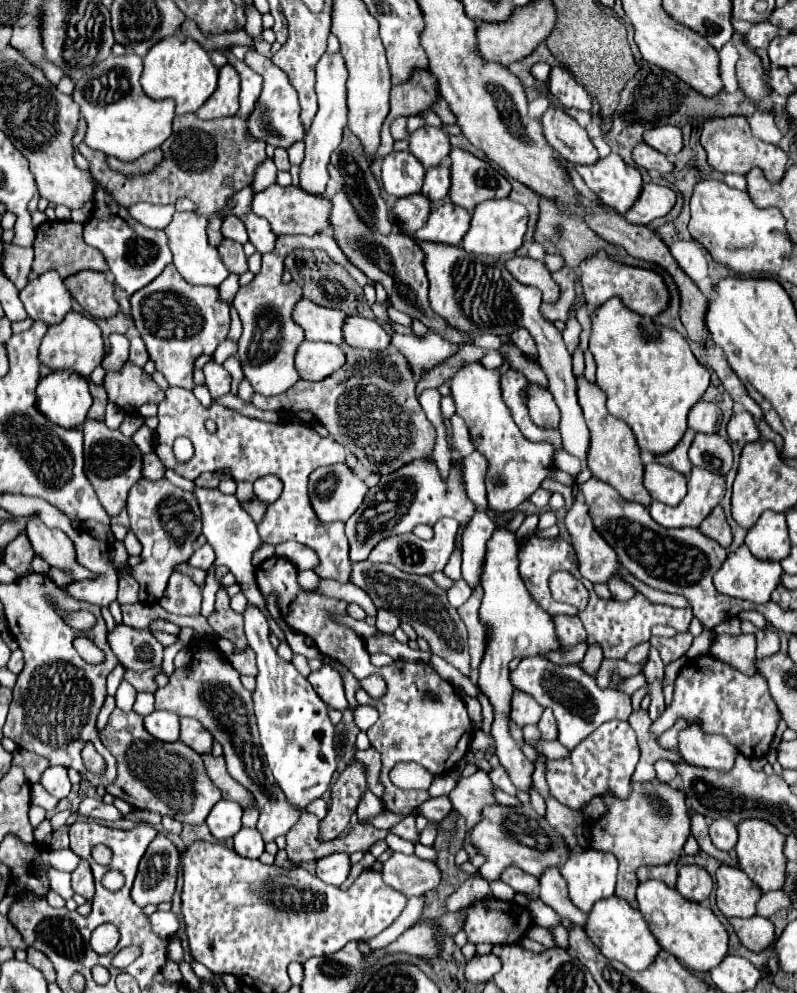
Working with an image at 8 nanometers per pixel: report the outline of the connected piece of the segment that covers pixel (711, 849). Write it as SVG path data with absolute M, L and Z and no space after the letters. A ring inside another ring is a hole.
M690 811L691 816L691 834L697 840L699 847L702 851L708 855L715 857L721 863L727 863L738 866L738 862L733 860L730 854L726 851L720 851L717 849L708 834L708 826L706 824L705 817L703 815Z

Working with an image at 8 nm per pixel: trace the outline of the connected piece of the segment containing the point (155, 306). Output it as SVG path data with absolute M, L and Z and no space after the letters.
M168 265L156 281L130 297L132 317L142 341L156 363L156 369L166 377L170 385L192 389L194 359L198 355L212 355L220 341L226 339L230 329L228 303L220 299L218 287L196 287L180 277L174 265Z

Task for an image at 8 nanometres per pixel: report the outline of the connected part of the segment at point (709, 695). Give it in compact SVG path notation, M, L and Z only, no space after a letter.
M712 655L690 659L678 673L674 683L672 705L652 723L650 733L662 735L672 727L676 717L702 721L704 731L724 735L744 757L760 759L768 753L778 729L778 707L768 693L768 685L760 673L748 677Z

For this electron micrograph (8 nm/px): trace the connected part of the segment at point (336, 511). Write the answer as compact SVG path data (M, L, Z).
M346 463L318 467L310 473L310 501L320 521L346 521L362 503L368 485Z

